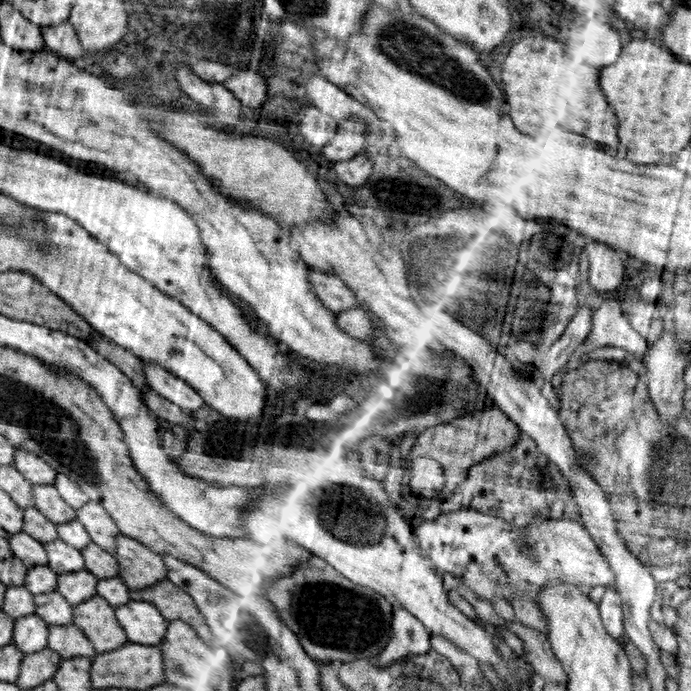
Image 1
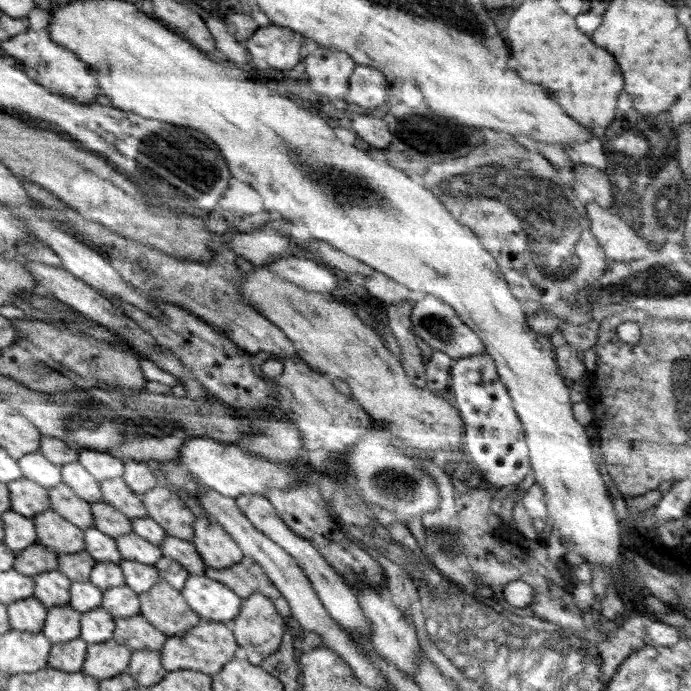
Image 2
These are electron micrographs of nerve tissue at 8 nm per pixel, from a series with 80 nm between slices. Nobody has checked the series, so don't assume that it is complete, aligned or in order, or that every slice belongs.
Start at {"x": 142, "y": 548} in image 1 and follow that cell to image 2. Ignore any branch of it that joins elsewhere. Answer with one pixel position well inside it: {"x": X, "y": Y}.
{"x": 218, "y": 550}

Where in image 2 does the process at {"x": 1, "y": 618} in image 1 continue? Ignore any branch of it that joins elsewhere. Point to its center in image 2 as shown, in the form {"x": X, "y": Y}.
{"x": 63, "y": 624}

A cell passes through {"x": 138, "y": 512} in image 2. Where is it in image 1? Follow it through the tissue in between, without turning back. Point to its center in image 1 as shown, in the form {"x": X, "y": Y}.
{"x": 46, "y": 499}

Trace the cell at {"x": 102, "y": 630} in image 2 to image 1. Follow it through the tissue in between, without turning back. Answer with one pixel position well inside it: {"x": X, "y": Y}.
{"x": 31, "y": 634}

